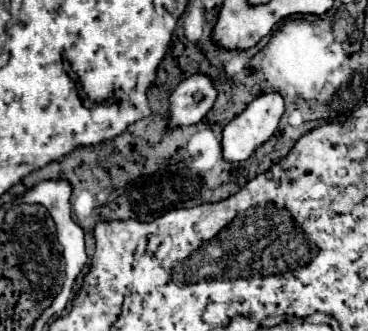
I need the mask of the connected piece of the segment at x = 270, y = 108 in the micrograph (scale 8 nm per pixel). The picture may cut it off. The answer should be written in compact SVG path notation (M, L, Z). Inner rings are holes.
M266 93L256 97L246 109L244 113L240 113L238 117L234 117L222 131L222 149L224 149L224 159L230 163L236 161L246 161L264 141L268 141L272 137L272 133L278 129L280 117L284 113L284 99L278 93Z

